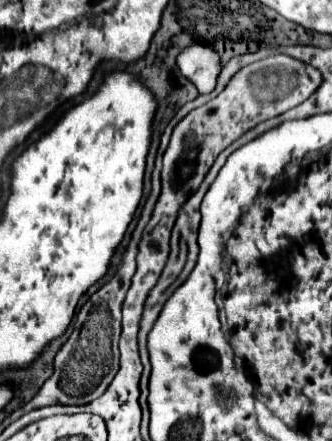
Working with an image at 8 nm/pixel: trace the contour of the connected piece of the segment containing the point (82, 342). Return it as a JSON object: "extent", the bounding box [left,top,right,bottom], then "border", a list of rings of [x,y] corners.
{"extent":[21,240,137,412],"border":[[[133,240],[131,246],[127,246],[127,250],[123,252],[115,276],[101,288],[97,288],[79,308],[79,312],[73,318],[73,332],[55,356],[51,378],[45,380],[41,390],[33,396],[33,400],[29,400],[21,408],[21,412],[29,412],[51,404],[89,404],[107,390],[107,386],[119,370],[117,344],[121,334],[121,302],[125,298],[125,292],[129,290],[131,276],[135,272],[135,242],[137,240]]]}

